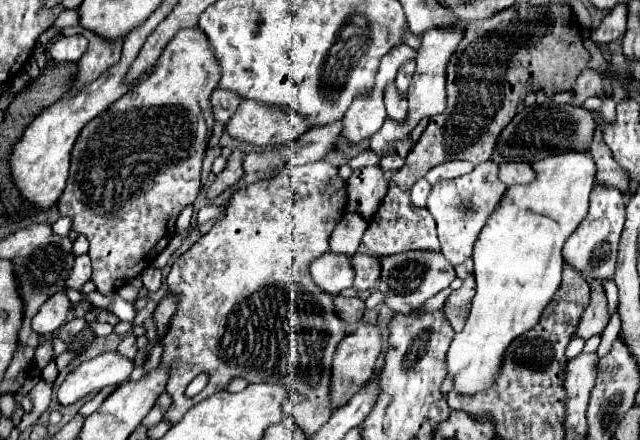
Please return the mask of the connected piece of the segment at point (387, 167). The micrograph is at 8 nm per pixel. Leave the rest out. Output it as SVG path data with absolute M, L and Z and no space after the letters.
M388 154L388 156L380 158L380 164L378 166L380 166L382 172L396 174L396 170L400 170L404 166L404 158L400 158L398 154Z

